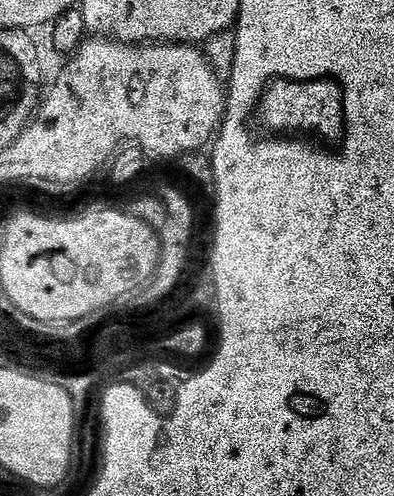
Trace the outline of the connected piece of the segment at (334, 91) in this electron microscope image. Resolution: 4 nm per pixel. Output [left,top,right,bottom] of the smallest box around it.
[255,78,345,144]

